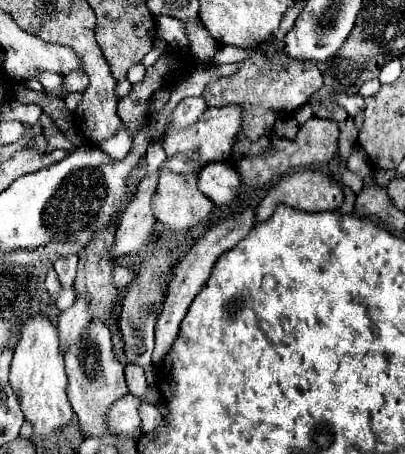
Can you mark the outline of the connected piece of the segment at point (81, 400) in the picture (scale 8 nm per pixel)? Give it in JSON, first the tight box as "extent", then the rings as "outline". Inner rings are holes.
{"extent":[66,322,128,438],"outline":[[[92,322],[84,338],[72,346],[66,354],[66,374],[68,374],[68,400],[78,414],[78,426],[84,436],[100,438],[108,432],[106,412],[122,396],[126,396],[128,386],[124,380],[124,364],[114,356],[110,330],[102,322]]]}

